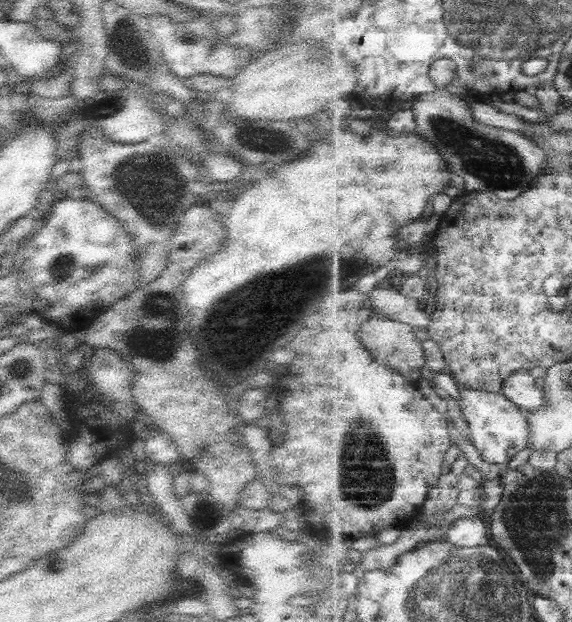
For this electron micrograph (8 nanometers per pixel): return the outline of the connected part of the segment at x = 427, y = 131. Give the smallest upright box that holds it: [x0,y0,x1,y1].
[410,88,550,201]

